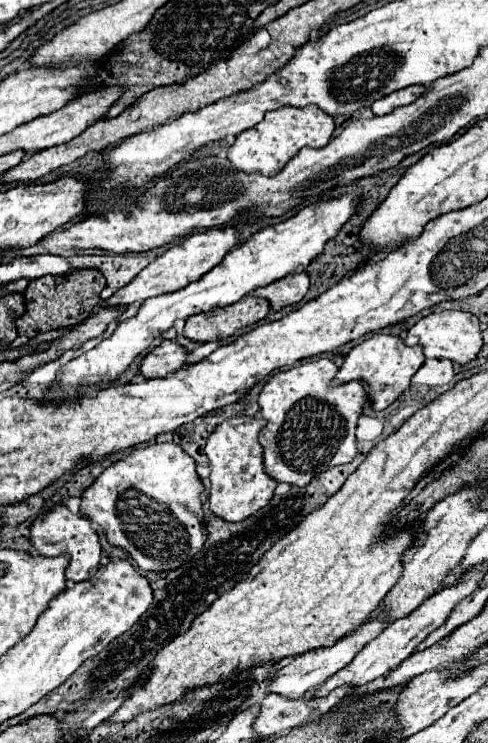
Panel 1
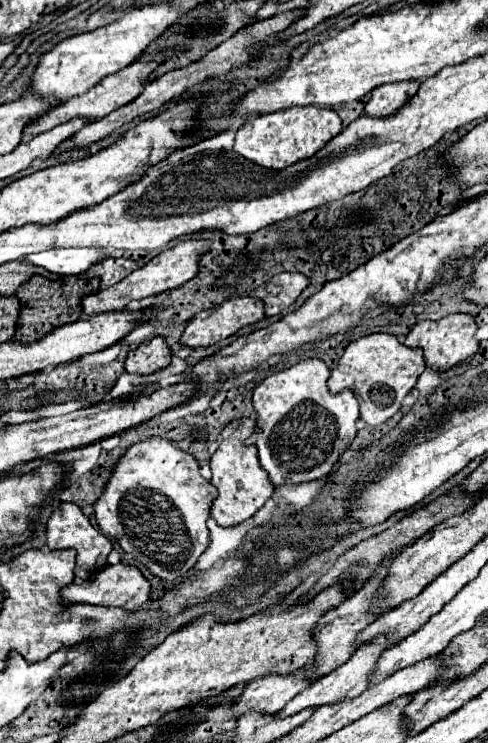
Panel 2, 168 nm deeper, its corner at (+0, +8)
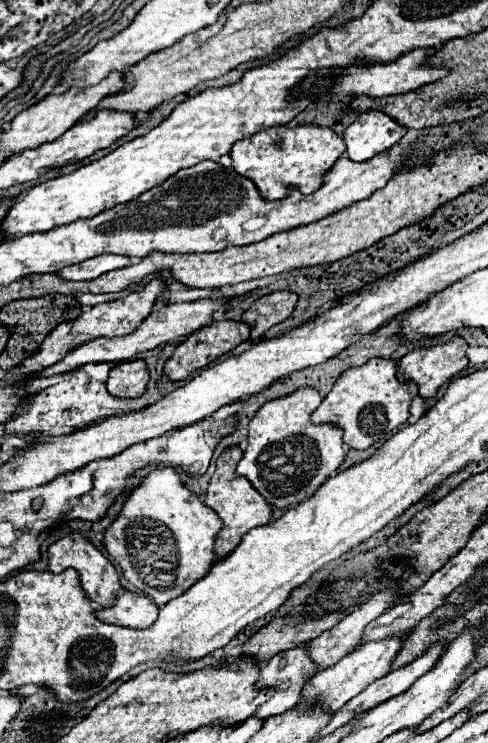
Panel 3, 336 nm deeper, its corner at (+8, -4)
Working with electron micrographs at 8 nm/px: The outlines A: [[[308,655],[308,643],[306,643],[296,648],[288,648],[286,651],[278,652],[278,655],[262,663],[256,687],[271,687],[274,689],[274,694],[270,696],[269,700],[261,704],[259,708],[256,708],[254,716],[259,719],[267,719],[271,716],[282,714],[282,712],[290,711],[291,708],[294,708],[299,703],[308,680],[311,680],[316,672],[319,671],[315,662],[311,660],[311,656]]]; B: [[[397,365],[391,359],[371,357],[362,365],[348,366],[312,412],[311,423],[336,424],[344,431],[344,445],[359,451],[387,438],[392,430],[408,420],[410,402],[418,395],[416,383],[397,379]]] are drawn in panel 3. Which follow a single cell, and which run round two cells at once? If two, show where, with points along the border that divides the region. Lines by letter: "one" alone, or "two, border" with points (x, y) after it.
A: one
B: one

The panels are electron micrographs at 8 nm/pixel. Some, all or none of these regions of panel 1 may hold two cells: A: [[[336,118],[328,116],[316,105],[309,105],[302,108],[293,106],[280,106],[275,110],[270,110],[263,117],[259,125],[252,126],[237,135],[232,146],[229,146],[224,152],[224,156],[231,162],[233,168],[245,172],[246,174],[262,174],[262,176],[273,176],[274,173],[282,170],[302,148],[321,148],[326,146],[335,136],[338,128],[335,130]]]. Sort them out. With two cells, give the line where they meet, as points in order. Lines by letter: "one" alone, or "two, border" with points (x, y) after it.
A: one

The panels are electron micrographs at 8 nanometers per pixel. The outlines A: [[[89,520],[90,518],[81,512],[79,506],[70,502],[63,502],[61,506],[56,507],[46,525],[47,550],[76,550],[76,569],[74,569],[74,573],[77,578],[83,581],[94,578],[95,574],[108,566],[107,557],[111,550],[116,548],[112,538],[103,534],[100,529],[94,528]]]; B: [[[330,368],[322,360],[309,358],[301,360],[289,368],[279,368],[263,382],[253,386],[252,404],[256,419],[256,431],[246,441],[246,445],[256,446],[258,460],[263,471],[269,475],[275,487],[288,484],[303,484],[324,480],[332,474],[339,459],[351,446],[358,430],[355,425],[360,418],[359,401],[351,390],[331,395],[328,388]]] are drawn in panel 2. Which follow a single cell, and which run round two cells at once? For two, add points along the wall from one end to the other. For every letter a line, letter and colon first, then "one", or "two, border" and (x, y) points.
A: one
B: one

